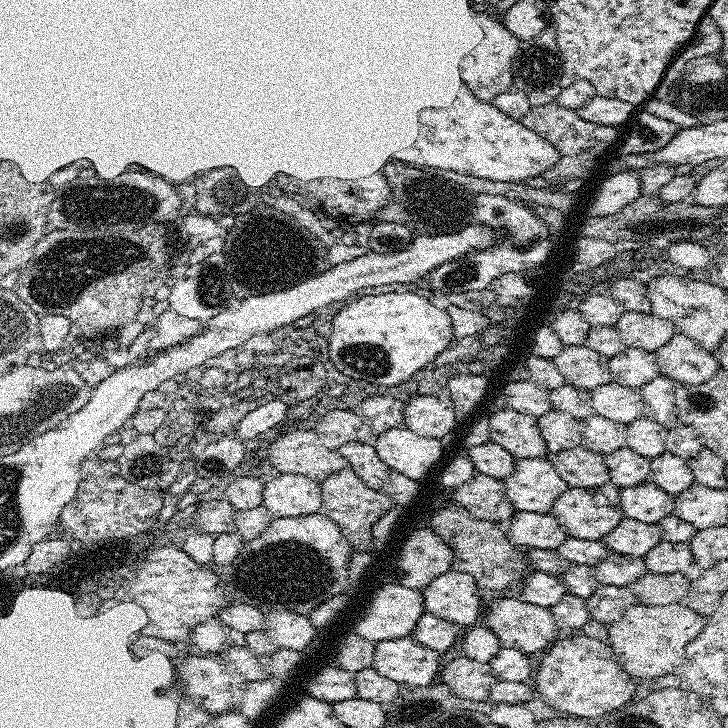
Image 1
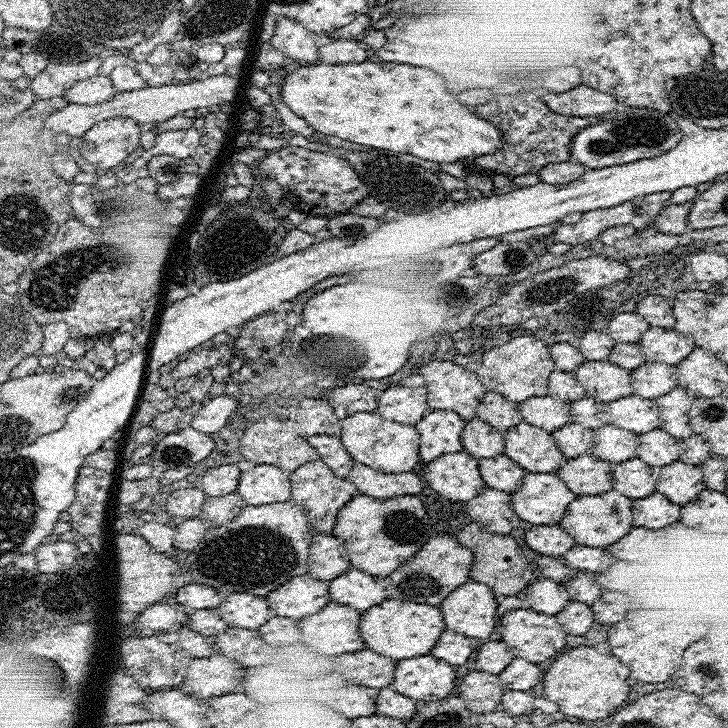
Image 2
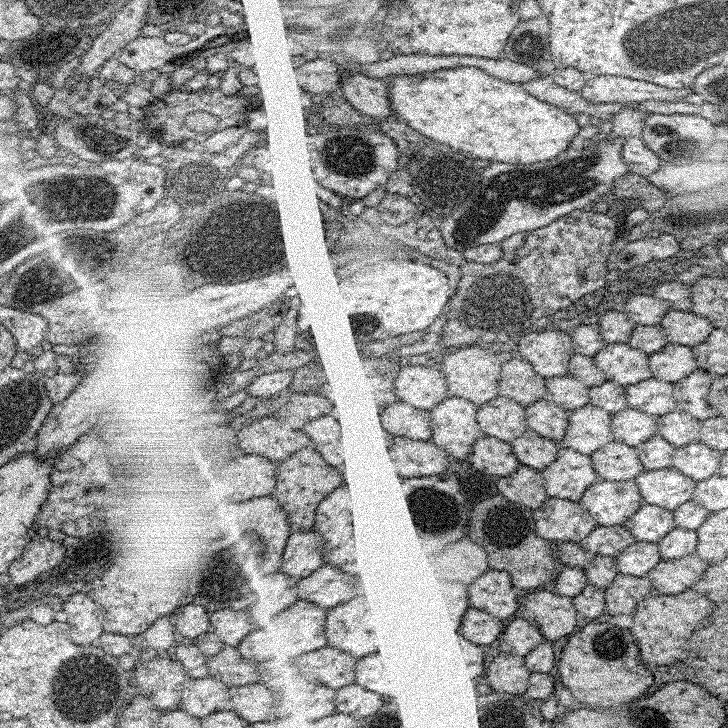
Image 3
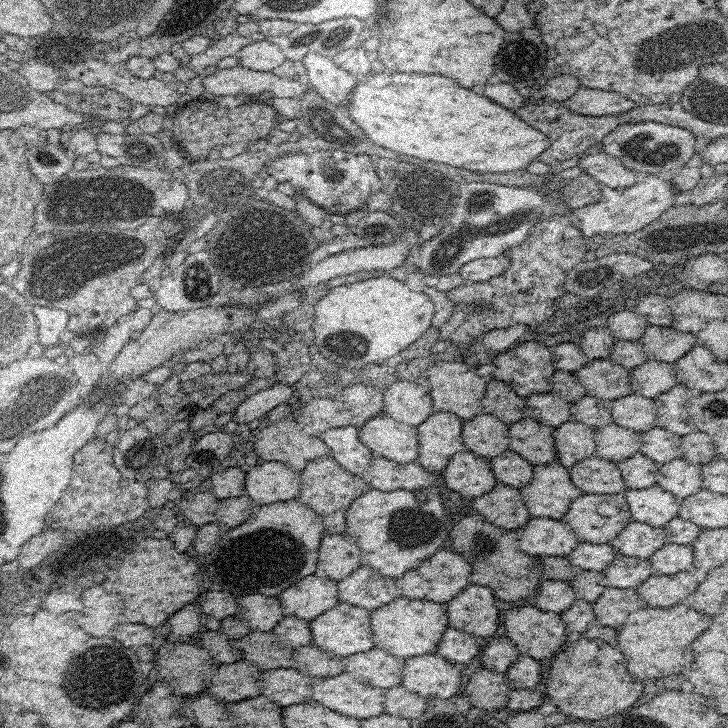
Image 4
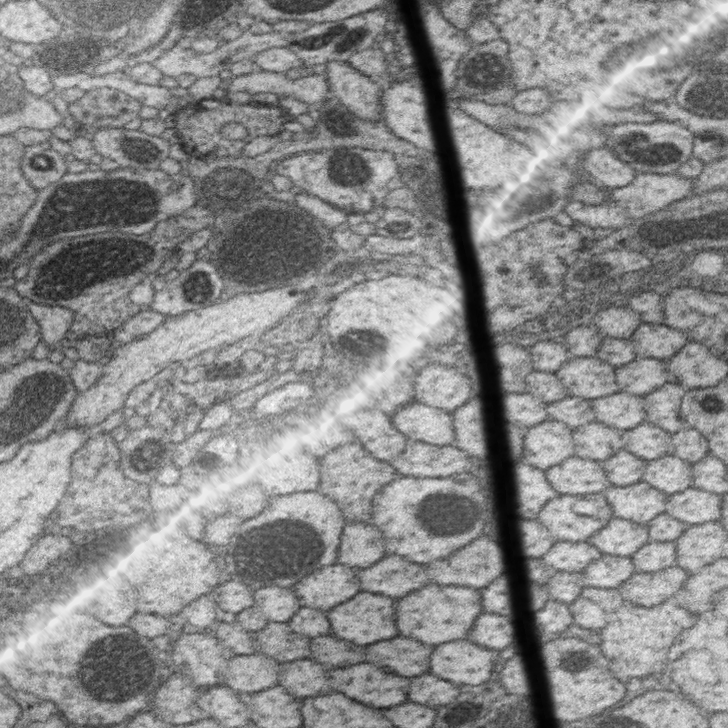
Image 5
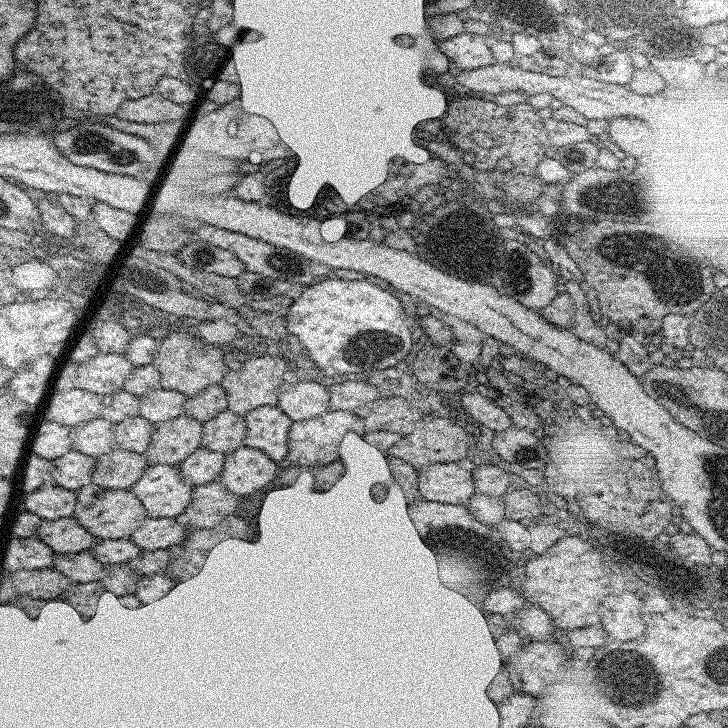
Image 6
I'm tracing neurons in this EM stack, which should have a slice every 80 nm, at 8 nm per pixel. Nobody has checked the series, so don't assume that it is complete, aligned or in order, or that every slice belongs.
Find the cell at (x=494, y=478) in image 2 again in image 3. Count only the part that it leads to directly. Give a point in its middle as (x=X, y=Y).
(x=532, y=450)

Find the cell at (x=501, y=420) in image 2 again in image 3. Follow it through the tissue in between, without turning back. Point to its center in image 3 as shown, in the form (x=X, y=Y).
(x=519, y=382)

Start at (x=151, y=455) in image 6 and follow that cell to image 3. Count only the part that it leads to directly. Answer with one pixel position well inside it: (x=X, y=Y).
(x=545, y=418)

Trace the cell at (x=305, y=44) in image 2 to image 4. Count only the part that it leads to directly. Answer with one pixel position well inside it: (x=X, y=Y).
(x=335, y=84)

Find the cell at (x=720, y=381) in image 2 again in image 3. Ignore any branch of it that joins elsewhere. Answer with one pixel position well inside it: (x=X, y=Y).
(x=724, y=353)

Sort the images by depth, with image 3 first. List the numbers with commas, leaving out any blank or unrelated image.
3, 5, 4, 1, 6, 2

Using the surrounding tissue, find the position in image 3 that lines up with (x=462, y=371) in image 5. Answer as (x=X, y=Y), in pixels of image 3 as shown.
(x=440, y=372)

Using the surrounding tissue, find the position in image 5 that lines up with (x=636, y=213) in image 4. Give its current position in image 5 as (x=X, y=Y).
(x=629, y=210)

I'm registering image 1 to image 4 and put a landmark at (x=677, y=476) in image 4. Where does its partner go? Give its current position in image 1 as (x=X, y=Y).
(x=667, y=470)

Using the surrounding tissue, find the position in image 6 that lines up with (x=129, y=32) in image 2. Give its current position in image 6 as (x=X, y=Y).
(x=610, y=23)

